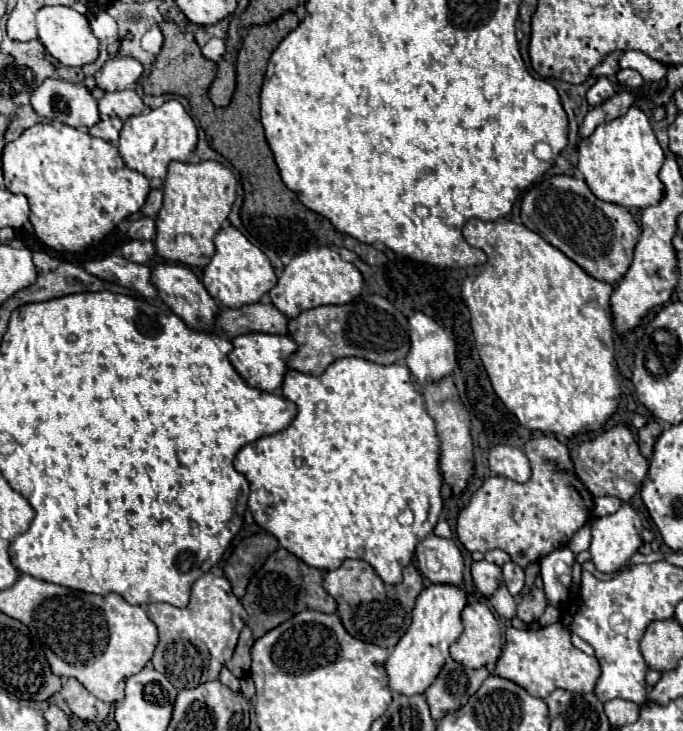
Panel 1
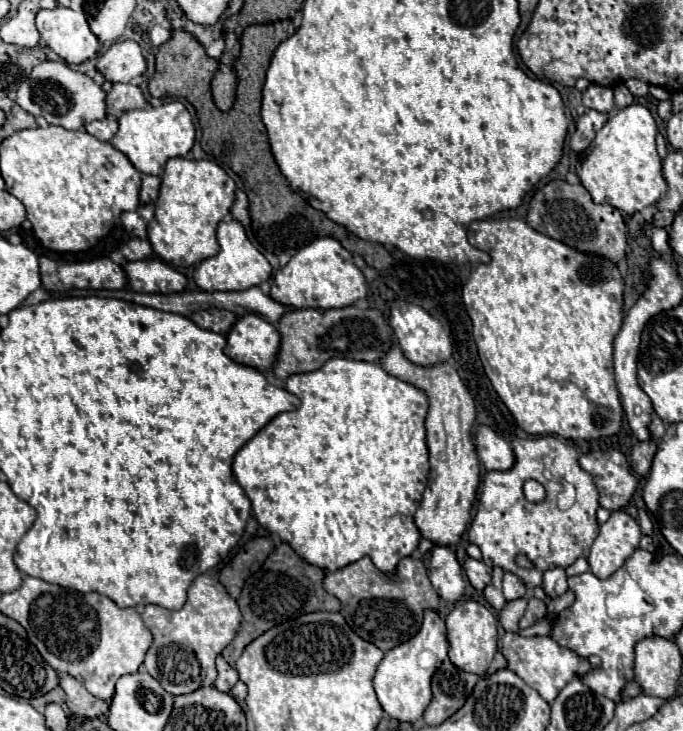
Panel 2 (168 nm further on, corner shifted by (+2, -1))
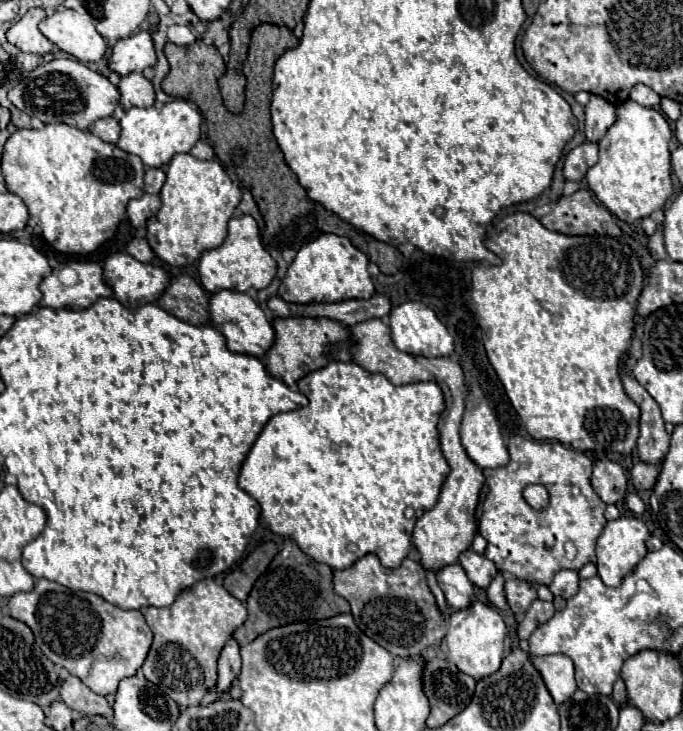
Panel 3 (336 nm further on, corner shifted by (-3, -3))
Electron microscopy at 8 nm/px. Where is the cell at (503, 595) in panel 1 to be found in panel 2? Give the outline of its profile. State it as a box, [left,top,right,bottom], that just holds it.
[484,568,506,610]

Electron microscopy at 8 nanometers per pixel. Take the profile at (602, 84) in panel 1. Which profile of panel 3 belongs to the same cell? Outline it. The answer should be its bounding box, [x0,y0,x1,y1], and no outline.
[585,94,615,142]

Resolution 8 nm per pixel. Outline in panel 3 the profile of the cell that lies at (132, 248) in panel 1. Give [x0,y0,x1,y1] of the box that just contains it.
[127,238,153,262]

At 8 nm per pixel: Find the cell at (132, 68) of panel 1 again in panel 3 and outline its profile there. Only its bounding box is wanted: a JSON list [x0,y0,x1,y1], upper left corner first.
[109,32,155,76]

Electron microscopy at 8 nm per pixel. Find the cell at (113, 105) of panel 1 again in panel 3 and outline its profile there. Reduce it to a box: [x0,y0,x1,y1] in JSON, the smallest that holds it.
[119,74,155,112]

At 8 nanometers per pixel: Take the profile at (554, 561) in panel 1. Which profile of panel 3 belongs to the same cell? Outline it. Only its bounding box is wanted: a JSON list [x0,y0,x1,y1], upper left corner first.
[549,570,579,598]

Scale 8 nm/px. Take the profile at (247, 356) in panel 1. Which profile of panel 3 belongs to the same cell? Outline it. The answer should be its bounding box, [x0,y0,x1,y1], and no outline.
[209,290,275,358]

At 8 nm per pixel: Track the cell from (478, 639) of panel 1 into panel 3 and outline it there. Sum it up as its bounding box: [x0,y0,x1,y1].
[445,602,505,680]

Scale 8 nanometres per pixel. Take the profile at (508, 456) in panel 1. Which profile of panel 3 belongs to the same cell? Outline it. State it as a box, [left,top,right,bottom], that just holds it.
[461,388,509,468]

